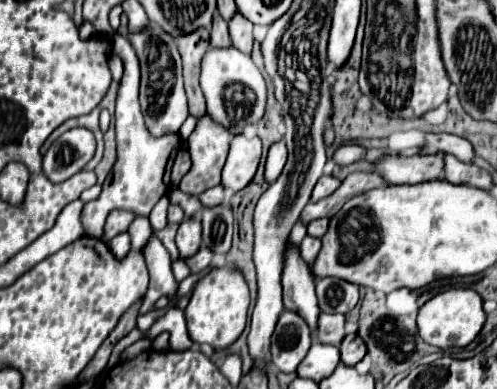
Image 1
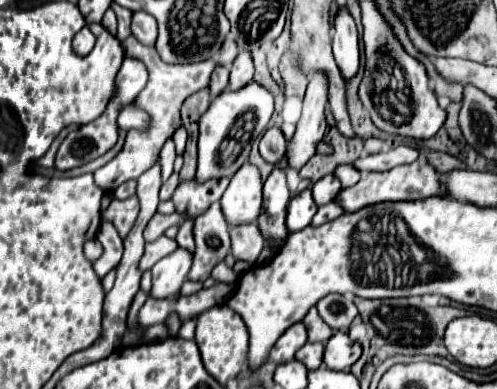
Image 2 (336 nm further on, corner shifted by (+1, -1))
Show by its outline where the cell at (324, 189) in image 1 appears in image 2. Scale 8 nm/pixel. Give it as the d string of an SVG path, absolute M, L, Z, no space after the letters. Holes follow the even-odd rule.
M325 176L321 178L319 182L313 184L313 198L315 198L315 204L317 206L323 206L323 204L329 204L331 200L337 198L337 192L341 190L341 182L337 176Z

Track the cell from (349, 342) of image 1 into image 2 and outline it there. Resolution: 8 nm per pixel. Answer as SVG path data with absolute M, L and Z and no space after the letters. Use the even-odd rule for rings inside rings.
M335 332L323 352L323 362L331 370L349 370L361 356L361 346L353 342L345 332Z

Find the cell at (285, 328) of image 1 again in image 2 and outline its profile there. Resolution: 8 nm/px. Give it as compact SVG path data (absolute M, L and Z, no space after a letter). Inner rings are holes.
M301 322L293 324L279 340L277 344L273 346L269 358L275 362L275 364L283 364L283 362L289 362L295 358L295 352L307 342L307 332L305 332L305 326Z

